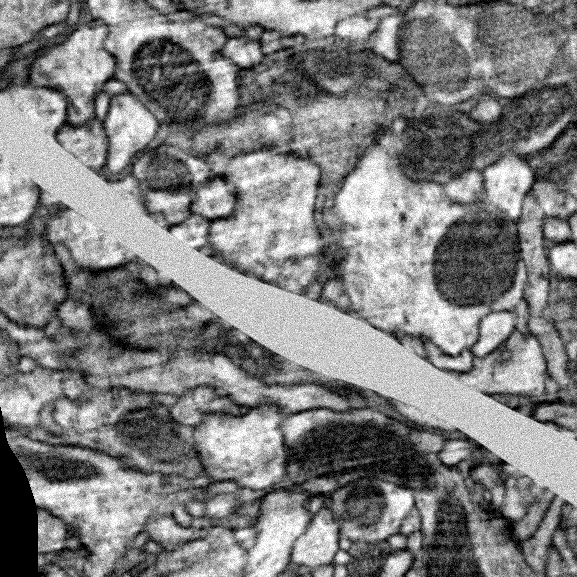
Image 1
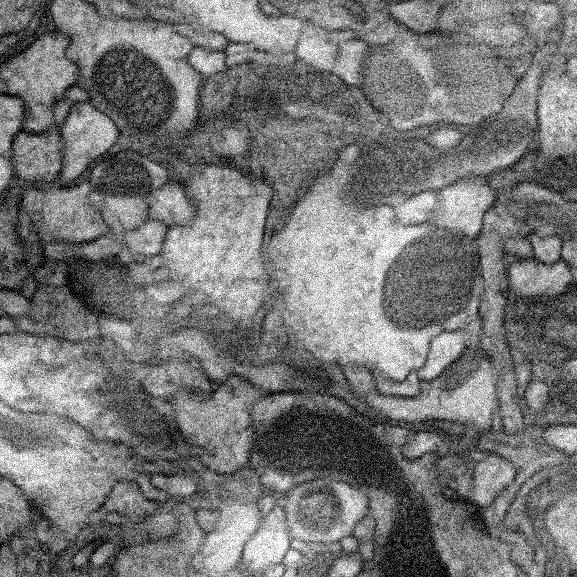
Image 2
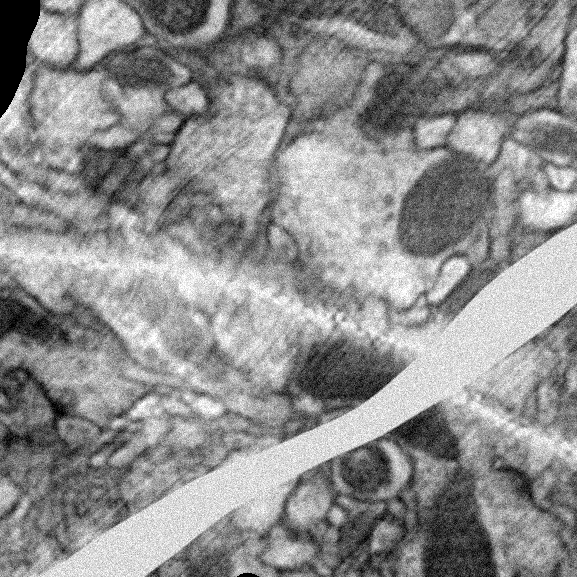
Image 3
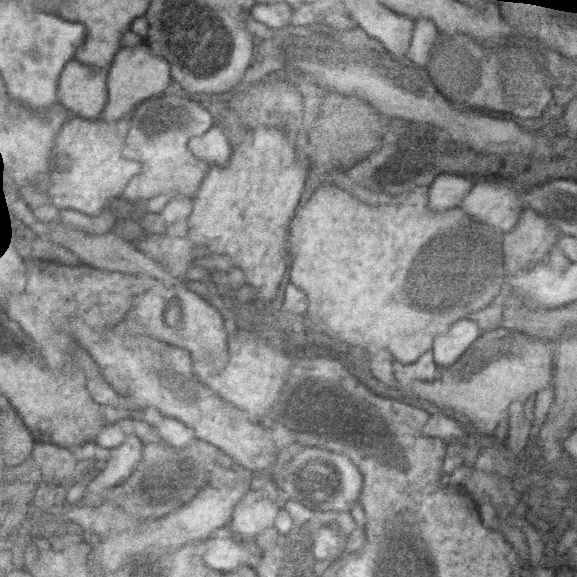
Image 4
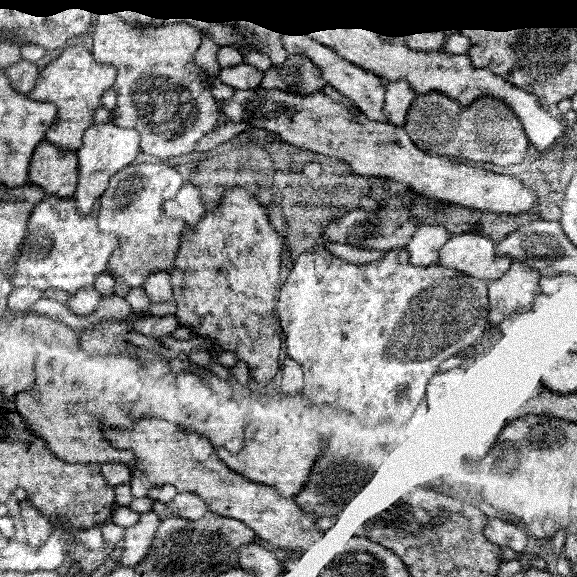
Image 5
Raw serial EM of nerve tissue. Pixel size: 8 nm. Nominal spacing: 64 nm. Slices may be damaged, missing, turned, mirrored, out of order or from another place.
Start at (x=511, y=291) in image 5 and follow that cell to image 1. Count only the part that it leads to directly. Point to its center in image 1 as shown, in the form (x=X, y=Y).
(x=553, y=204)

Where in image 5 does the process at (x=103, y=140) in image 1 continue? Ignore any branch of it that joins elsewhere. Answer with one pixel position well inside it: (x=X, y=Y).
(x=55, y=170)

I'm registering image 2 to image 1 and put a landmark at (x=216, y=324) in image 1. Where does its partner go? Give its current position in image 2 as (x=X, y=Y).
(x=189, y=300)

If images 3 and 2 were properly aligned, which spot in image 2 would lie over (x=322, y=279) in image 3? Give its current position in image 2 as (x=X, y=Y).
(x=309, y=358)

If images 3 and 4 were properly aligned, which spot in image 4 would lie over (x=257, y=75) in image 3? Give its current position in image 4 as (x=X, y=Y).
(x=277, y=122)

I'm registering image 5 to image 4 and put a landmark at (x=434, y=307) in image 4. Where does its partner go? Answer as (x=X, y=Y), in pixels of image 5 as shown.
(x=425, y=357)

